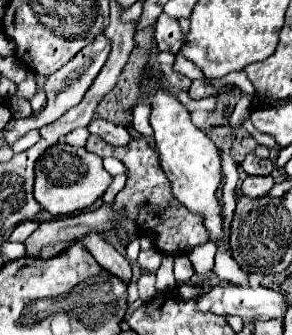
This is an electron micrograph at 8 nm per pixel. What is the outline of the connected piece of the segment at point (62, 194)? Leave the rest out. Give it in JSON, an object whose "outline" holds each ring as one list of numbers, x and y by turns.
{"outline":[[53,144,35,162,35,200,53,216,81,212,93,206,111,184,111,174,105,172,101,158,85,148,69,144]]}

